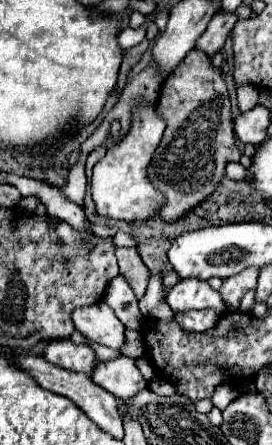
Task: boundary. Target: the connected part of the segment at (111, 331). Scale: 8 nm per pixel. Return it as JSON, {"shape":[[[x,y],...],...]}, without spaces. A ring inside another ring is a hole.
{"shape":[[[105,302],[75,310],[73,322],[75,328],[89,340],[95,340],[113,350],[121,350],[125,346],[125,326],[117,320]]]}

